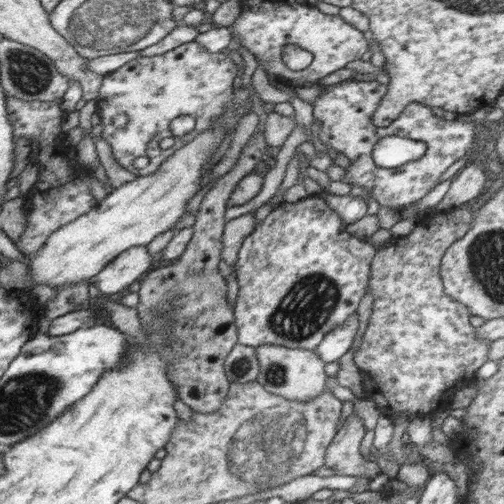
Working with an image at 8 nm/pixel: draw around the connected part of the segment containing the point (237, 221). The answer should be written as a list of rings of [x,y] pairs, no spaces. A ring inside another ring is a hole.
[[[254,212],[241,215],[227,222],[223,228],[221,260],[234,266],[244,239],[254,229]]]

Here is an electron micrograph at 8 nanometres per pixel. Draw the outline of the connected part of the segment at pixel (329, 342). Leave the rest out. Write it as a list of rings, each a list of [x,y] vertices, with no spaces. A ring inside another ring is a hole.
[[[350,315],[339,327],[331,330],[320,341],[320,344],[314,349],[318,357],[322,358],[325,363],[338,361],[344,356],[354,342],[354,336],[358,332],[358,315]]]

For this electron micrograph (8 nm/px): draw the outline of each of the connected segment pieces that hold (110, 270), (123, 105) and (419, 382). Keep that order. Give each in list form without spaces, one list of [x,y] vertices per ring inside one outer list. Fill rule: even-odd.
[[[146,246],[132,247],[108,263],[98,275],[88,279],[86,283],[96,286],[101,295],[117,296],[127,291],[132,282],[147,274],[150,264],[152,257]]]
[[[194,41],[182,44],[178,48],[166,52],[166,54],[160,54],[160,56],[136,58],[115,72],[109,73],[103,79],[99,99],[96,100],[97,112],[102,116],[103,131],[100,138],[104,138],[110,144],[113,158],[123,169],[134,173],[137,177],[154,174],[180,147],[183,148],[195,136],[210,130],[211,124],[216,122],[219,116],[224,114],[224,111],[238,108],[238,105],[234,103],[234,80],[236,80],[238,73],[241,73],[241,70],[242,64],[234,55],[227,51],[211,54]],[[122,113],[128,115],[128,122],[126,126],[116,128],[113,123],[114,117]],[[184,114],[188,114],[196,120],[194,129],[182,137],[170,134],[170,122],[178,116],[184,116]]]
[[[460,206],[434,216],[434,226],[430,218],[414,228],[406,236],[394,238],[380,249],[371,264],[370,291],[376,300],[374,308],[362,336],[362,343],[353,356],[356,366],[362,370],[366,394],[364,398],[373,400],[378,408],[387,415],[410,412],[414,418],[429,418],[431,414],[448,408],[452,395],[464,387],[474,377],[476,371],[488,360],[489,340],[475,336],[475,328],[470,325],[468,307],[453,300],[443,289],[440,265],[446,249],[456,242],[472,226],[473,213],[469,207]]]

